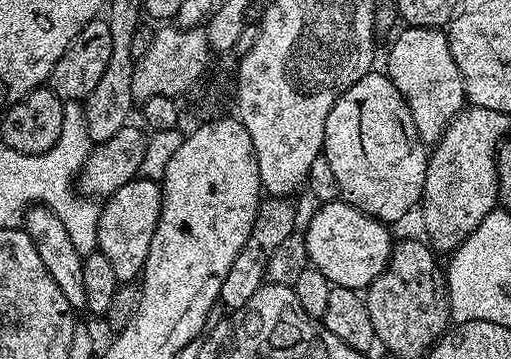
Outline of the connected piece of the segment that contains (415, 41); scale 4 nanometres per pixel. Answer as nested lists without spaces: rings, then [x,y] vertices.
[[[403,27],[403,32],[394,40],[390,53],[386,56],[385,75],[400,90],[416,122],[416,134],[423,144],[437,144],[444,130],[467,107],[468,101],[456,58],[452,58],[450,37],[442,28]]]

